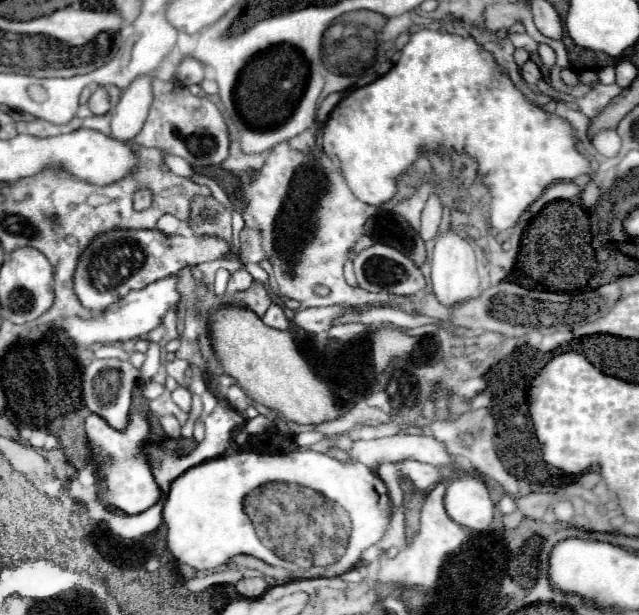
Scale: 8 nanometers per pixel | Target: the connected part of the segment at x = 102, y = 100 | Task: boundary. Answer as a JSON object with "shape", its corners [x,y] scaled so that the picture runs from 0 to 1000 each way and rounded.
{"shape":[[[153,143],[141,163],[138,163],[138,176],[144,179],[144,185],[150,189],[163,189],[172,182],[172,159],[169,159],[169,150],[163,143]]]}

